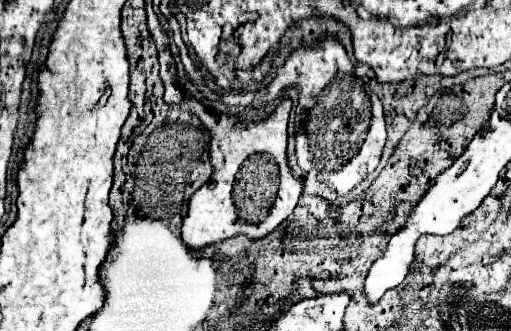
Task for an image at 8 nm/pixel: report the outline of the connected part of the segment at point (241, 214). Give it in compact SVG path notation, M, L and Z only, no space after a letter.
M189 98L189 110L199 117L211 133L209 156L213 176L191 196L189 212L183 218L181 236L193 252L199 252L209 244L227 240L235 234L243 234L253 240L271 234L293 212L303 190L303 186L291 176L285 156L287 122L291 112L289 100L283 100L265 122L255 124L237 122L231 116L219 118L206 114L211 111L202 105L198 100Z

